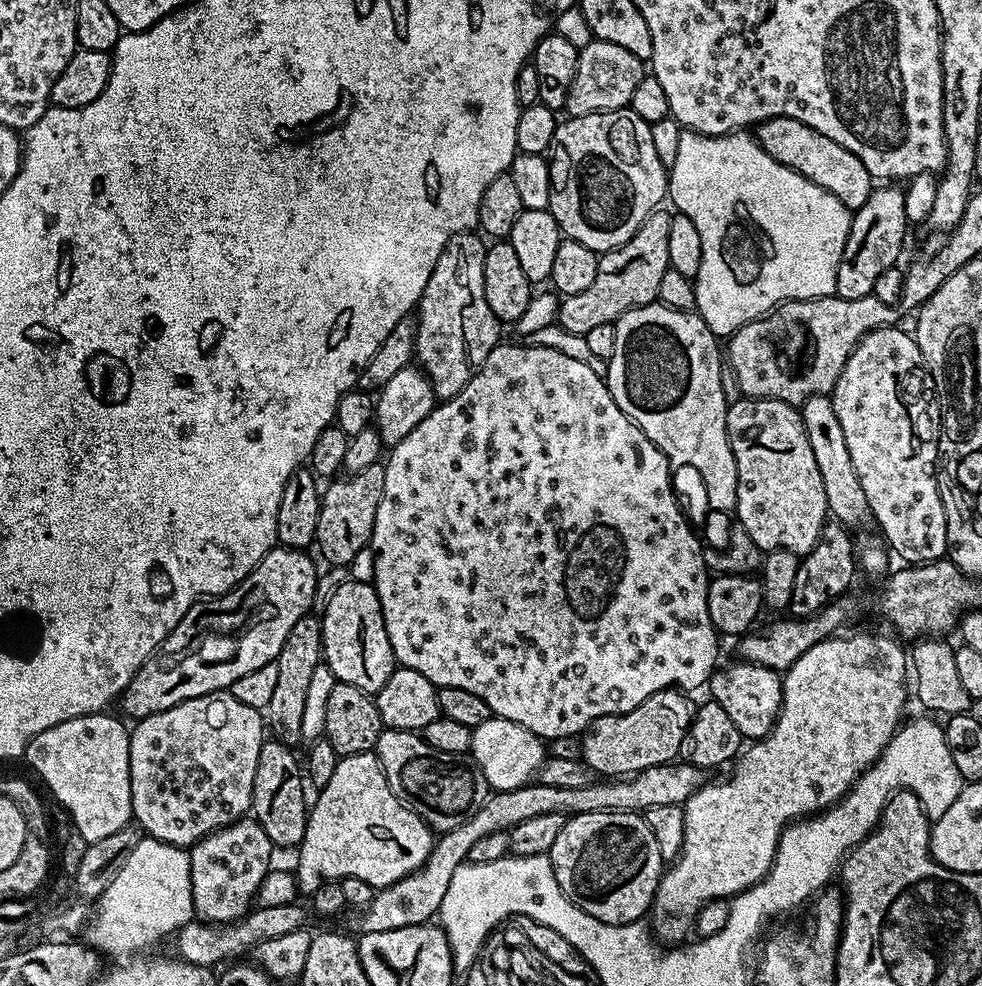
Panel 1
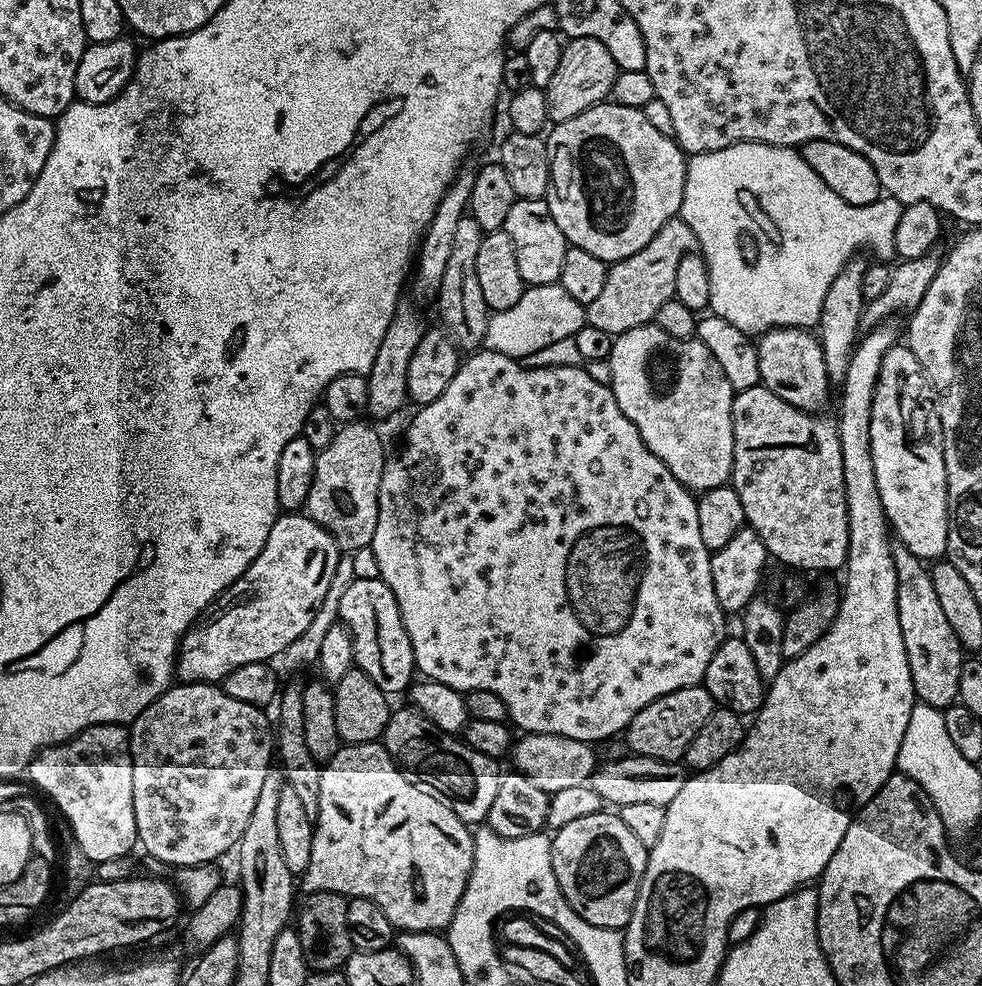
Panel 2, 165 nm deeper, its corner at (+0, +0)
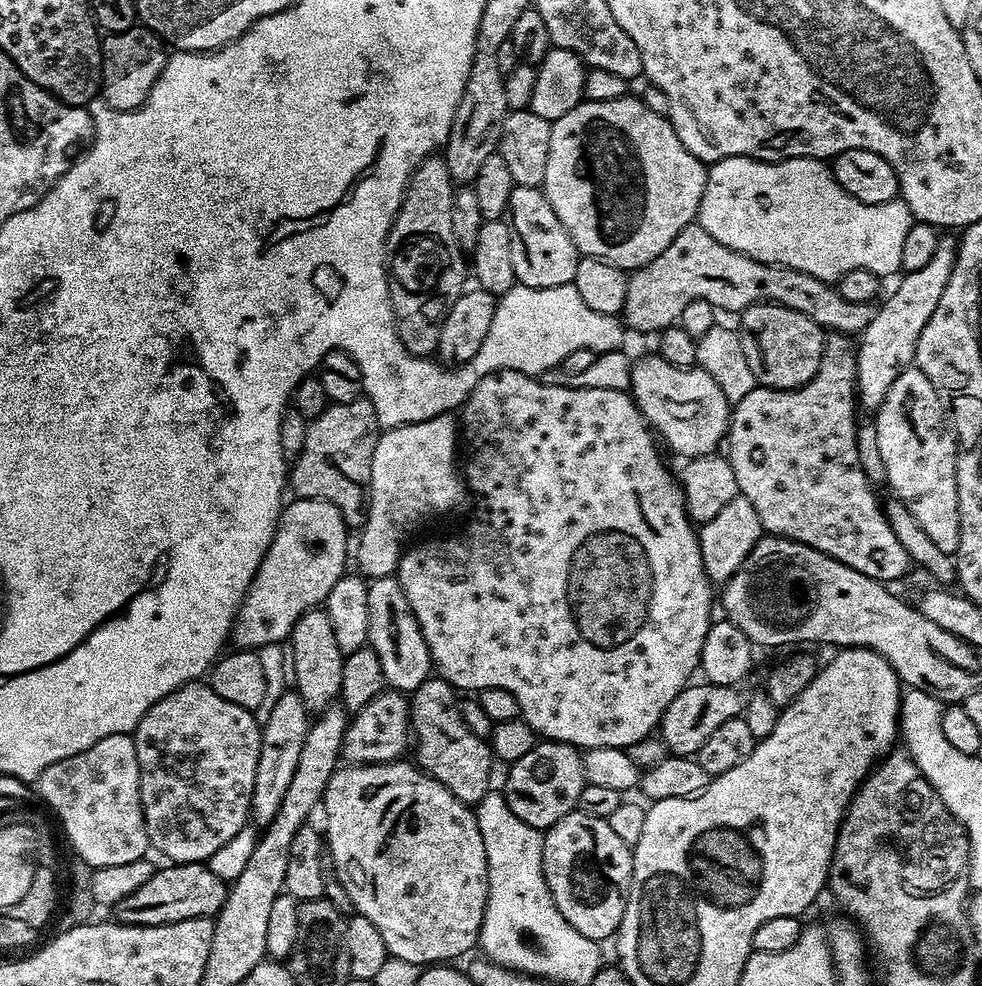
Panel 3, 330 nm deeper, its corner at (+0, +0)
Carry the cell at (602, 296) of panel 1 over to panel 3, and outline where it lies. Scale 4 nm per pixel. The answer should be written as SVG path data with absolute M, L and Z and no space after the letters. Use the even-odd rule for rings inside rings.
M698 222L685 226L658 258L629 275L622 320L631 331L633 328L636 332L659 334L673 327L682 310L695 300L705 300L721 313L733 314L742 313L755 304L781 304L798 310L798 314L806 314L819 328L845 334L863 332L872 321L874 311L872 304L846 302L829 281L814 278L814 274L781 264L763 264L738 250L730 250L730 246L722 246L722 242L706 234Z

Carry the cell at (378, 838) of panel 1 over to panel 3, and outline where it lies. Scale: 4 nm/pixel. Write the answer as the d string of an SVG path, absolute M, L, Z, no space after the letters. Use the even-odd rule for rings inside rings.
M389 762L386 764L354 764L337 767L335 774L324 791L322 813L328 823L326 828L326 847L334 856L338 876L346 893L353 900L355 911L365 916L374 924L385 942L389 956L402 958L402 962L410 962L421 966L436 966L441 962L456 962L459 956L467 957L471 948L475 949L480 943L482 918L488 901L488 863L486 862L486 846L482 842L482 834L478 830L475 811L469 805L463 804L446 786L438 783L434 777L421 772L415 763Z

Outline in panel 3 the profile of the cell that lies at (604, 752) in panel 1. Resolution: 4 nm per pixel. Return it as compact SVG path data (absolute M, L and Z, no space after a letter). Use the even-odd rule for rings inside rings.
M707 682L689 683L683 688L666 706L658 725L658 736L664 740L669 753L673 756L695 757L696 752L722 726L722 722L730 722L737 719L744 711L746 703L745 693L740 693L741 689L736 686L722 686L721 684L709 684Z

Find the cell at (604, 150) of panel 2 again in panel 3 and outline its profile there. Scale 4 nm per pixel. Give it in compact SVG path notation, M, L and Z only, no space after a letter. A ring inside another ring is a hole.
M629 94L610 102L584 100L578 106L574 106L570 114L562 114L562 118L553 120L550 130L550 154L546 158L546 178L542 185L544 197L550 202L554 214L558 214L562 226L566 226L570 238L576 243L577 252L585 256L597 256L600 260L625 270L641 268L646 266L646 262L658 258L658 254L662 254L662 250L666 250L666 246L670 246L670 242L678 238L680 231L697 219L702 194L706 190L708 181L708 168L705 161L699 160L697 156L690 154L690 150L686 150L686 146L682 146L671 119L668 116L659 116L640 98L636 96L634 98L634 96Z

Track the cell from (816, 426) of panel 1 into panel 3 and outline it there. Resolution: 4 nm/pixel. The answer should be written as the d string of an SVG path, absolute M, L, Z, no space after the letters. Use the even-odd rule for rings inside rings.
M755 304L739 313L738 333L743 353L757 385L766 388L800 388L818 370L824 356L825 329L819 328L806 314L781 304Z

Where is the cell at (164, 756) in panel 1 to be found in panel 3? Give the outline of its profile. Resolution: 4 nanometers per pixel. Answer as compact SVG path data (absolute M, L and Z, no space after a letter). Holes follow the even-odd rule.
M204 682L184 684L146 710L134 733L140 767L140 801L148 843L165 856L165 861L203 864L214 850L222 850L249 823L261 727L261 721L249 709L218 698Z

